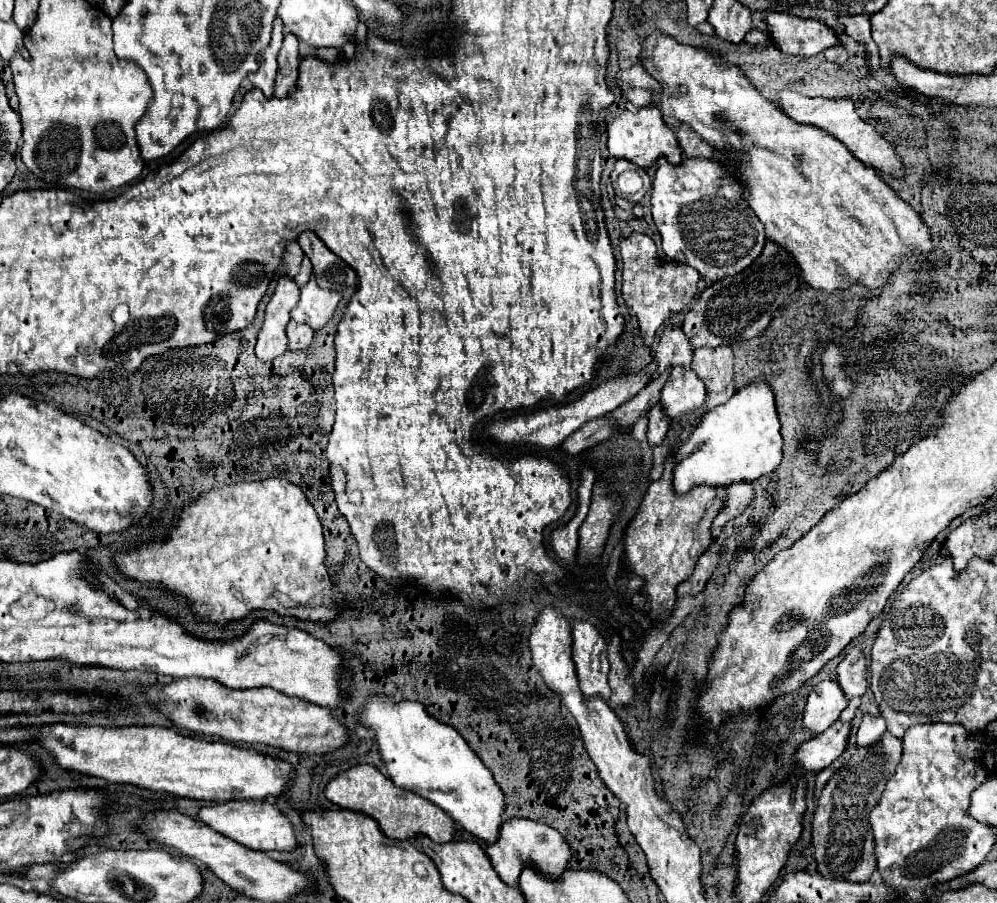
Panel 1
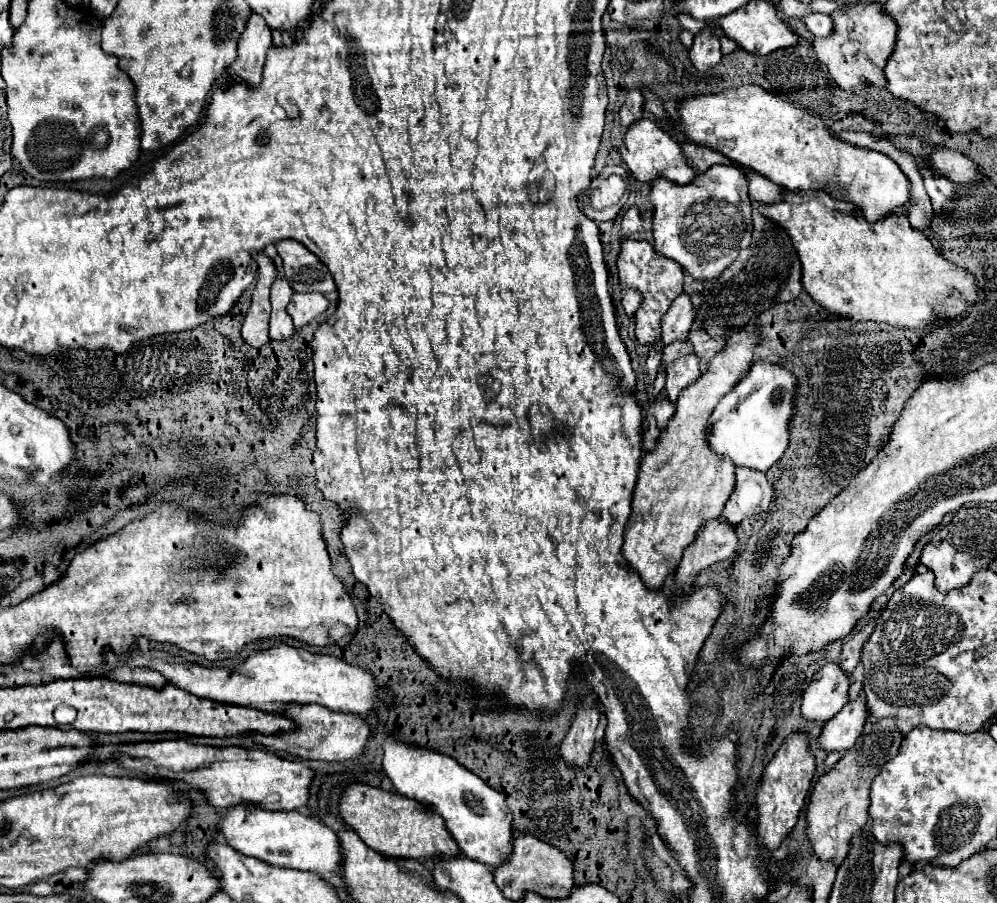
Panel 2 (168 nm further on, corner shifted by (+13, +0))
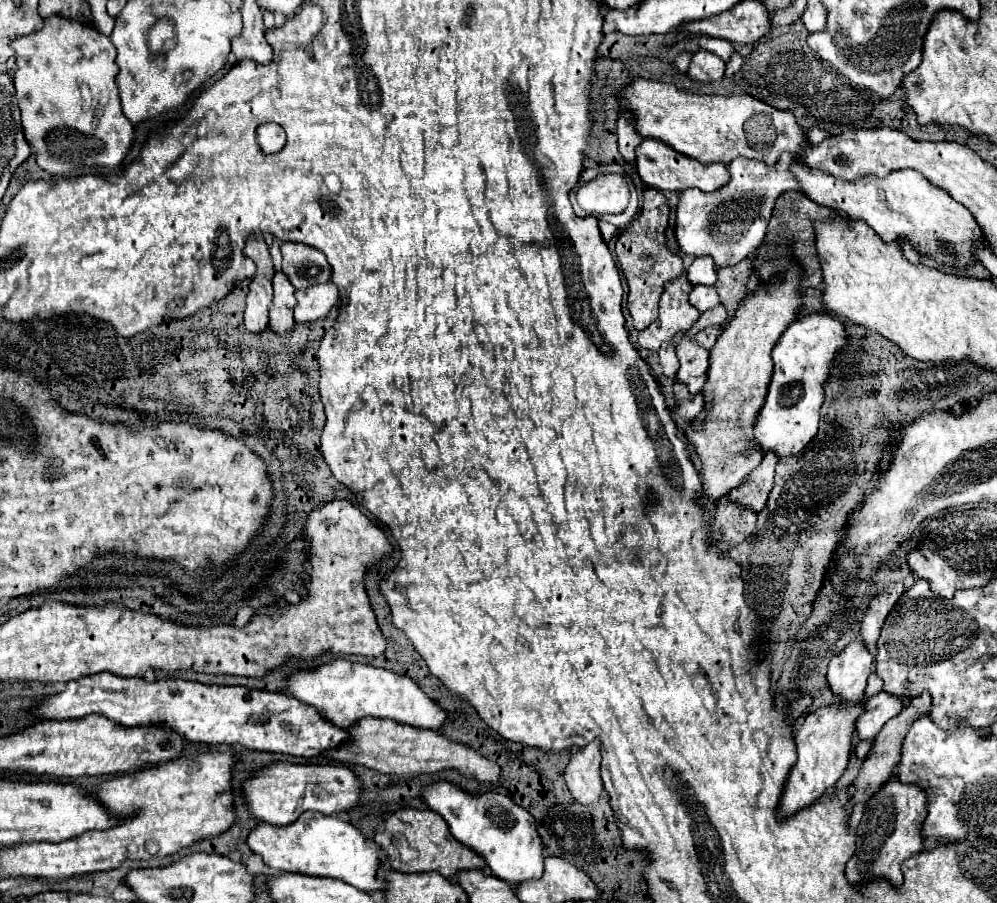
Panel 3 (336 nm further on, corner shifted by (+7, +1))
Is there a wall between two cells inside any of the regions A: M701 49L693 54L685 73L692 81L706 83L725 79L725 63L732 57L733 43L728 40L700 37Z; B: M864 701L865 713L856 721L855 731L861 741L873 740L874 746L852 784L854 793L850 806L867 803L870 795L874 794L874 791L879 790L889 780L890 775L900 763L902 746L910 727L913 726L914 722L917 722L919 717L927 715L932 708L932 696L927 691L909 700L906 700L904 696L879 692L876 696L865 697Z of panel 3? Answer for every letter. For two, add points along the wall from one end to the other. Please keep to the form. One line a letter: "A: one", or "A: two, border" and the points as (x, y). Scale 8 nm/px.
A: two, border (701, 49), (707, 49), (712, 52), (724, 63)
B: two, border (906, 700), (903, 708), (881, 728), (874, 739)

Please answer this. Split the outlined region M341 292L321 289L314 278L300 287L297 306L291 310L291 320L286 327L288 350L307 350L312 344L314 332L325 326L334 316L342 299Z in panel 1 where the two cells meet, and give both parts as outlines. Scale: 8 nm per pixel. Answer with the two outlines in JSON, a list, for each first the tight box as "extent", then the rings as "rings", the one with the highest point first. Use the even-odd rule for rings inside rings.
[{"extent":[291,278,342,332],"rings":[[[314,278],[300,287],[300,297],[297,306],[291,310],[293,321],[307,324],[317,332],[334,316],[335,309],[342,299],[341,292],[321,289]]]},{"extent":[286,319,314,352],"rings":[[[291,319],[286,327],[286,337],[288,338],[288,350],[298,352],[307,350],[312,344],[314,329],[309,325],[293,321]]]}]

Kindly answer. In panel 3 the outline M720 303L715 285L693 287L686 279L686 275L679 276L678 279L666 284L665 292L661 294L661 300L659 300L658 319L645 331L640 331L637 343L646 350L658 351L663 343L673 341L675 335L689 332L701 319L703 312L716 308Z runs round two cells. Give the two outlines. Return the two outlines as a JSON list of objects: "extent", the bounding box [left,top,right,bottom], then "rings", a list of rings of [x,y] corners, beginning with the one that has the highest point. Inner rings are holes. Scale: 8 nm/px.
[{"extent":[637,275,703,351],"rings":[[[686,275],[666,284],[659,300],[658,319],[638,335],[637,343],[642,348],[658,351],[663,343],[673,341],[679,333],[689,332],[698,323],[703,312],[689,302],[692,288]]]},{"extent":[689,285,721,312],"rings":[[[715,285],[693,287],[689,295],[690,304],[700,312],[706,312],[716,308],[721,303],[719,293]]]}]

